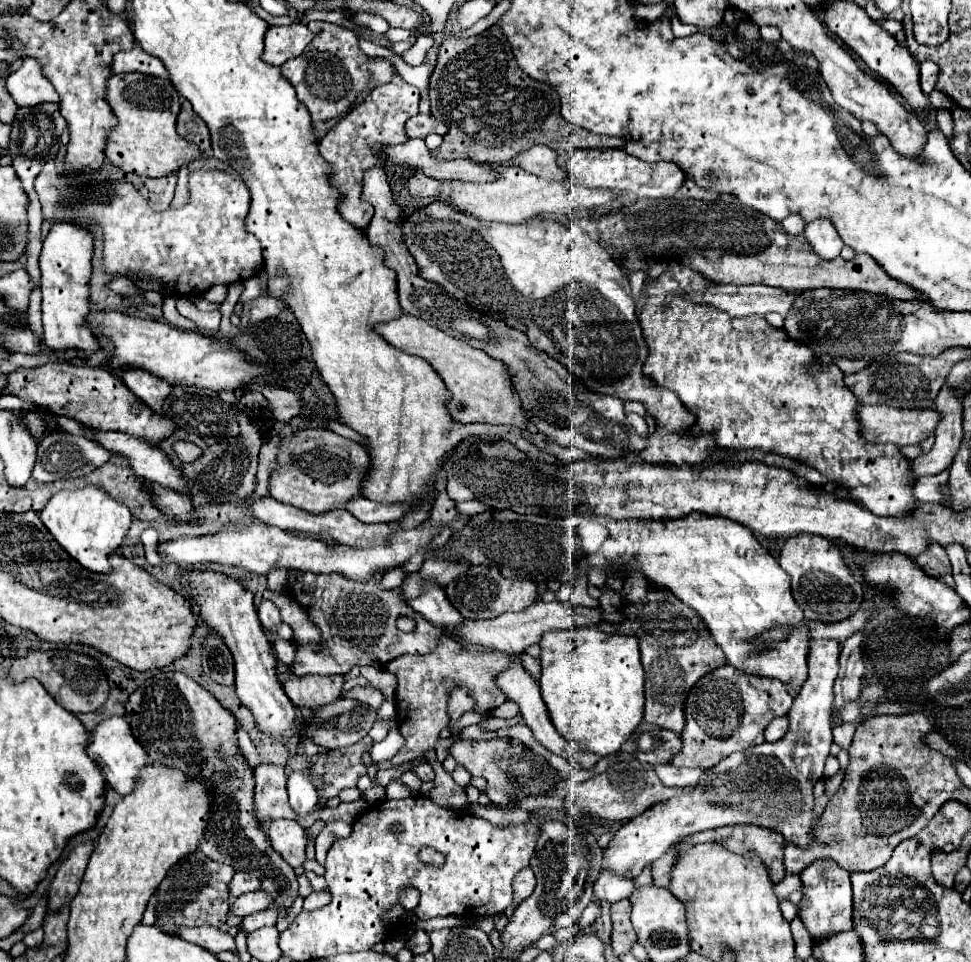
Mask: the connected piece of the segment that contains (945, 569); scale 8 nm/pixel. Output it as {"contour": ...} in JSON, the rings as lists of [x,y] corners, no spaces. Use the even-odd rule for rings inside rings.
{"contour":[[[932,545],[930,549],[926,549],[918,559],[916,563],[922,567],[922,571],[930,577],[936,577],[936,579],[944,579],[946,575],[950,575],[950,561],[948,561],[948,555],[946,551],[940,547],[940,545]]]}

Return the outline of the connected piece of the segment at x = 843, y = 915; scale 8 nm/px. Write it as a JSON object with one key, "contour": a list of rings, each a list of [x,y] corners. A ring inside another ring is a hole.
{"contour":[[[814,861],[800,873],[802,879],[802,903],[800,919],[806,925],[812,939],[826,937],[840,931],[852,929],[852,889],[850,889],[850,873],[840,869],[834,861]]]}

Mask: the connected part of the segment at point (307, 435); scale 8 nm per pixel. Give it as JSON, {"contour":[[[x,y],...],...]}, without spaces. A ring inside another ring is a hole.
{"contour":[[[304,429],[282,439],[278,461],[280,465],[270,477],[270,495],[314,515],[346,507],[348,501],[360,497],[372,465],[372,457],[364,445],[324,429]]]}

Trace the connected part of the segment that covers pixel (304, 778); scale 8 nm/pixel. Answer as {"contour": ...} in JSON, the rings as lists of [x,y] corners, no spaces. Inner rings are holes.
{"contour":[[[292,771],[288,775],[288,797],[290,797],[290,807],[298,815],[310,815],[318,803],[316,789],[312,787],[308,775],[302,771]]]}

